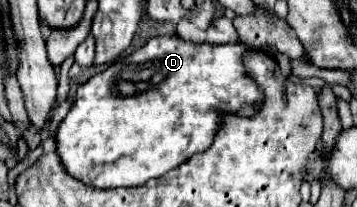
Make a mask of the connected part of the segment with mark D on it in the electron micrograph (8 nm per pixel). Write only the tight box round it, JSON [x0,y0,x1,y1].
[56,35,264,189]

